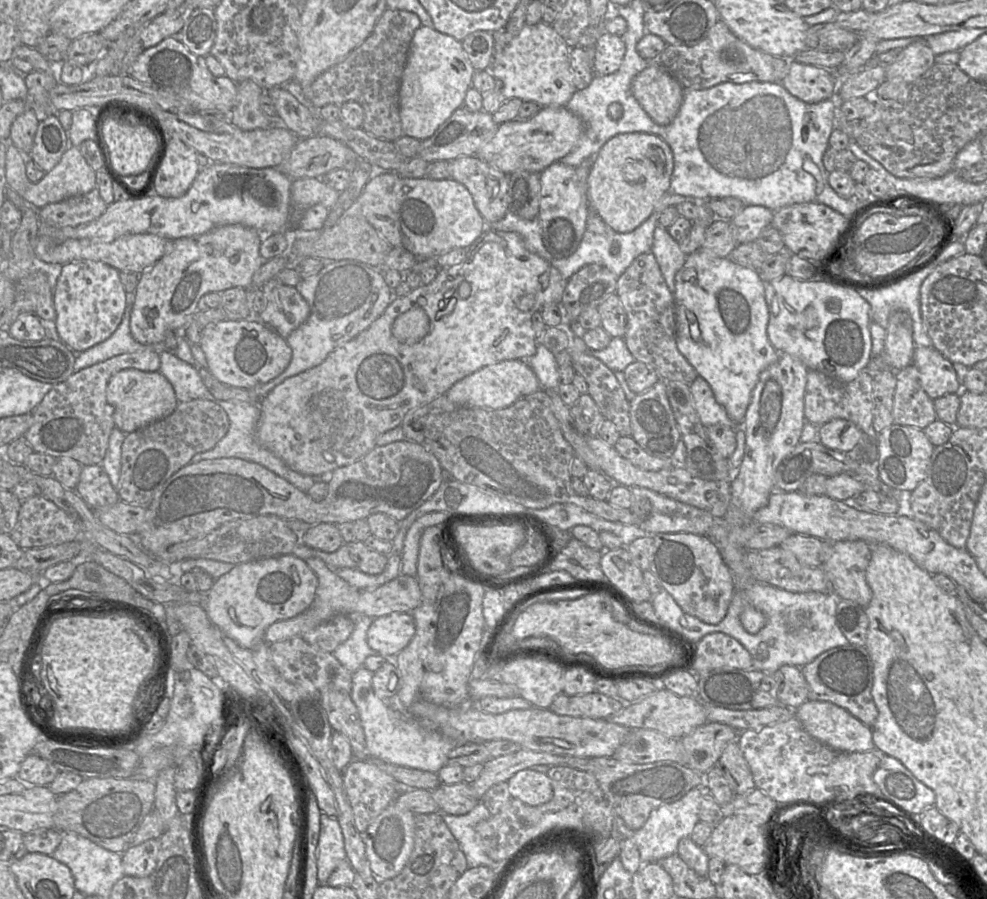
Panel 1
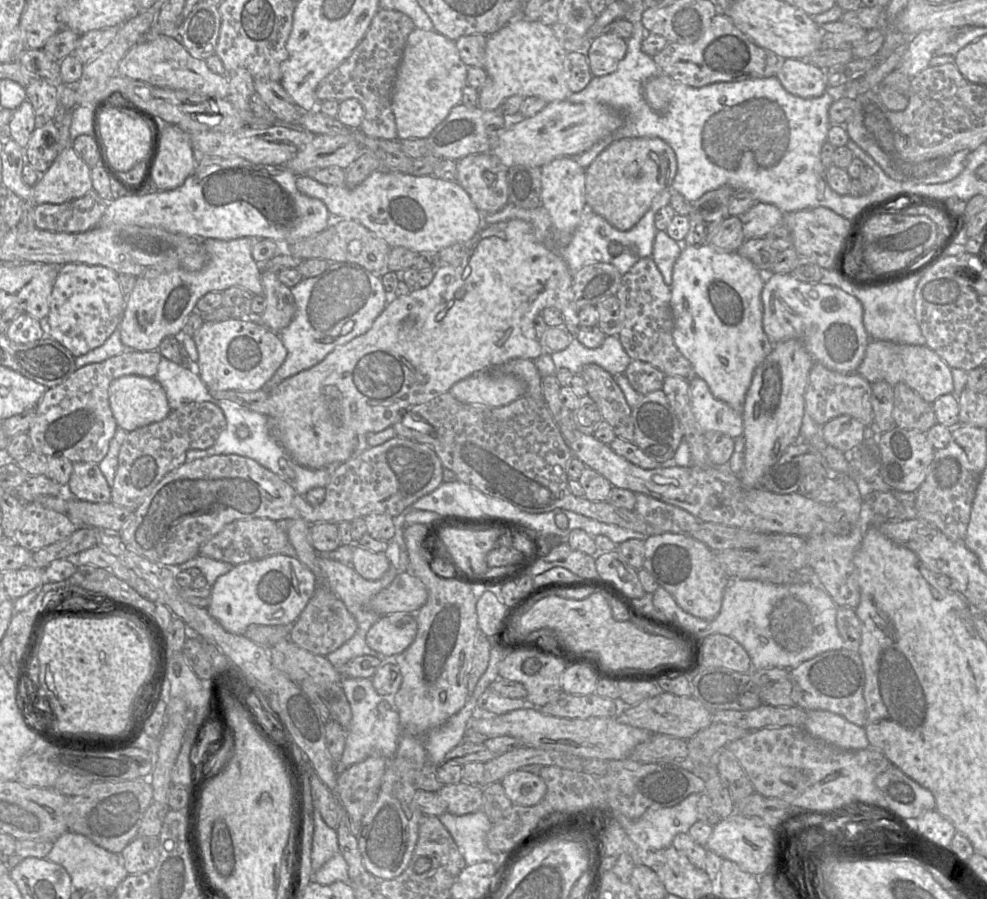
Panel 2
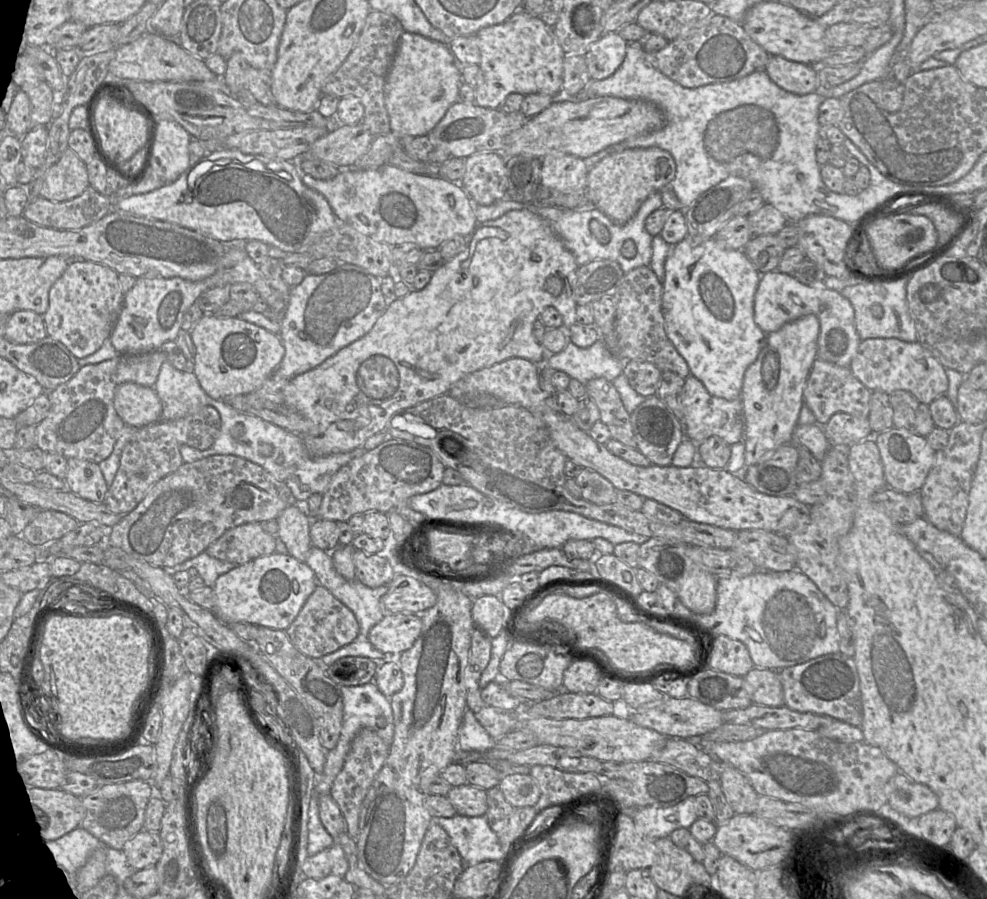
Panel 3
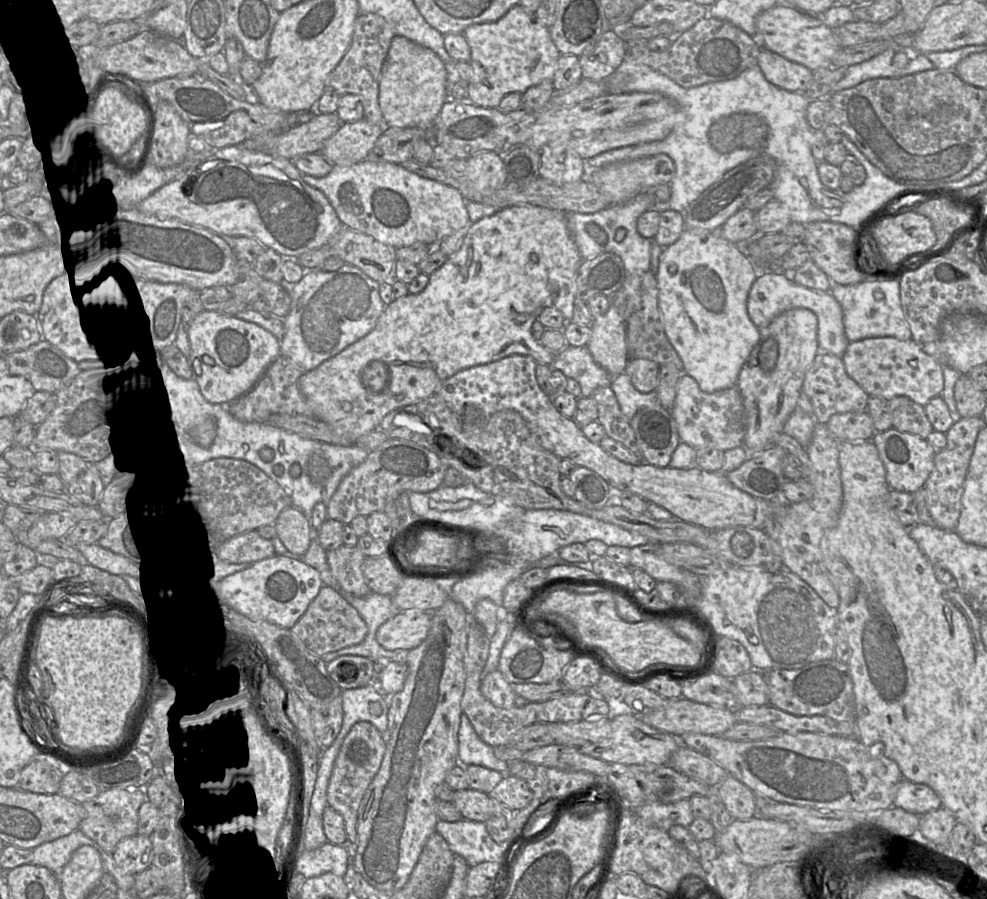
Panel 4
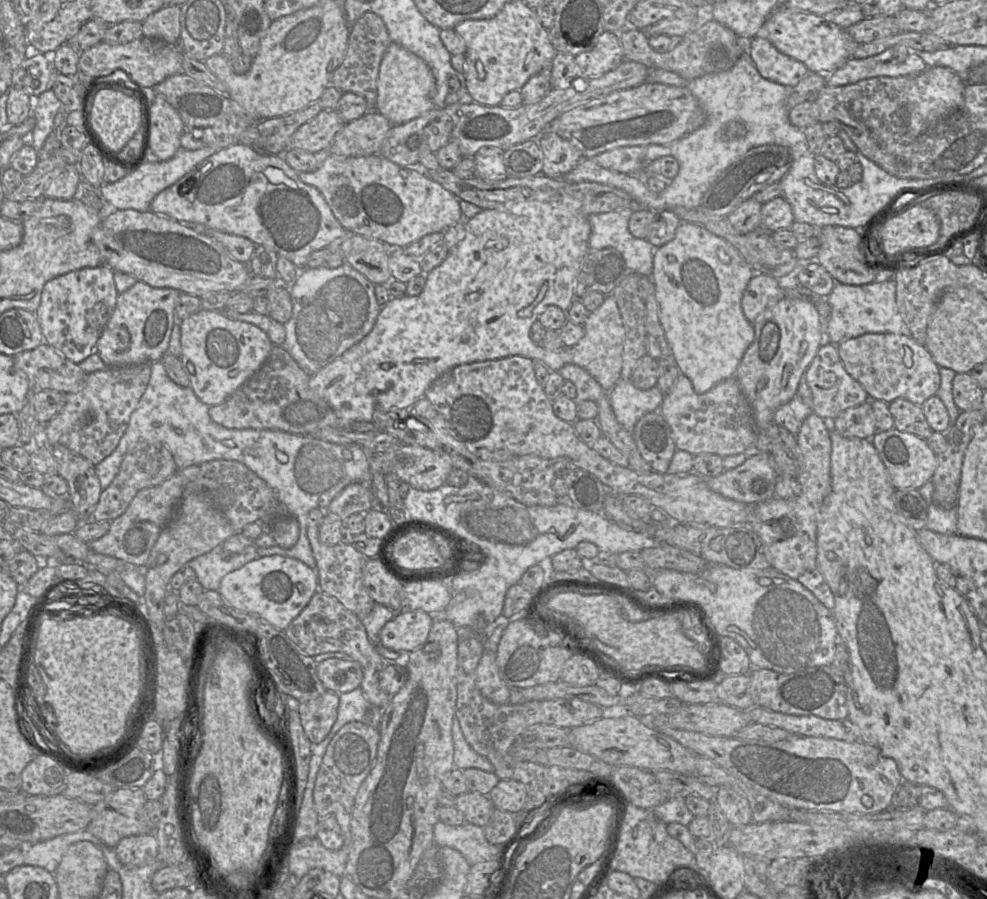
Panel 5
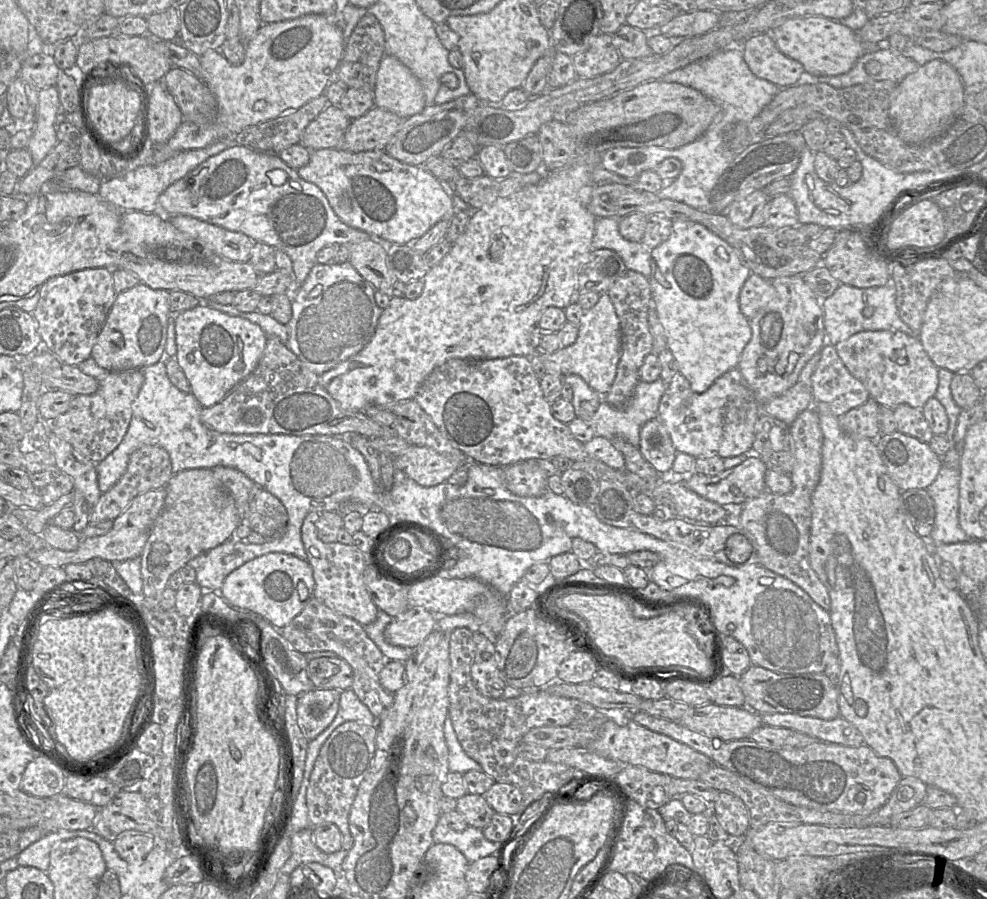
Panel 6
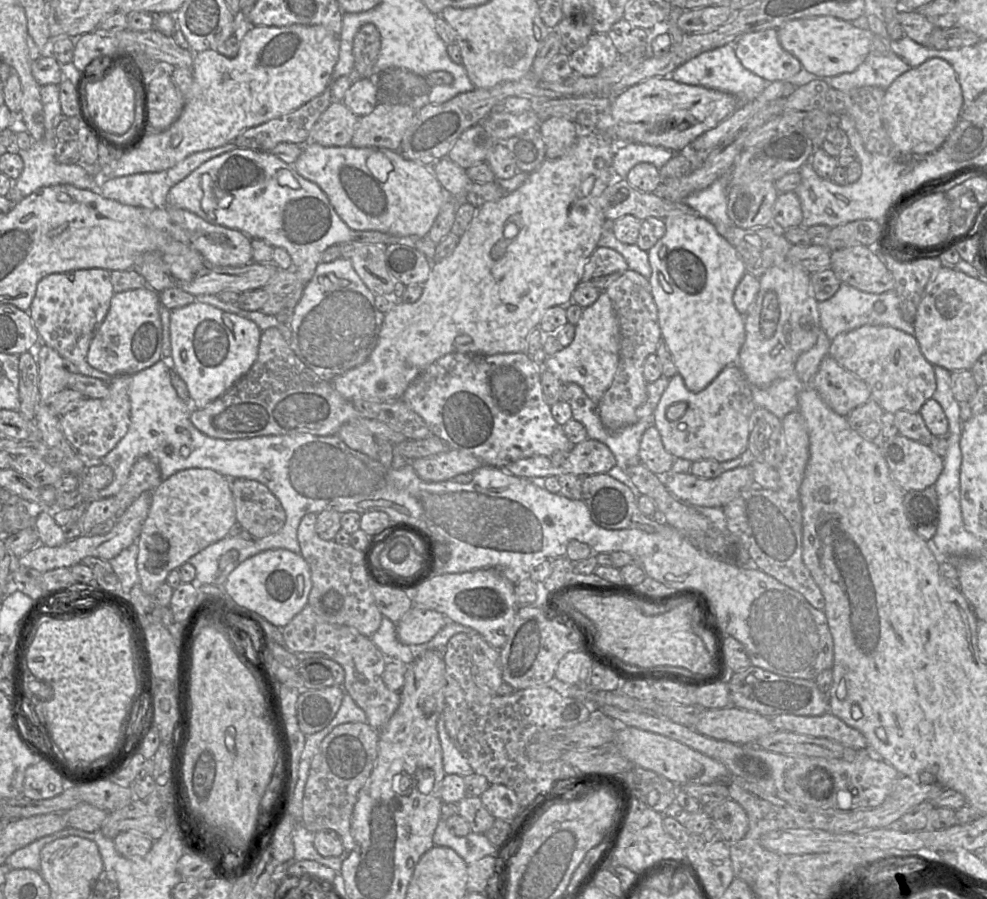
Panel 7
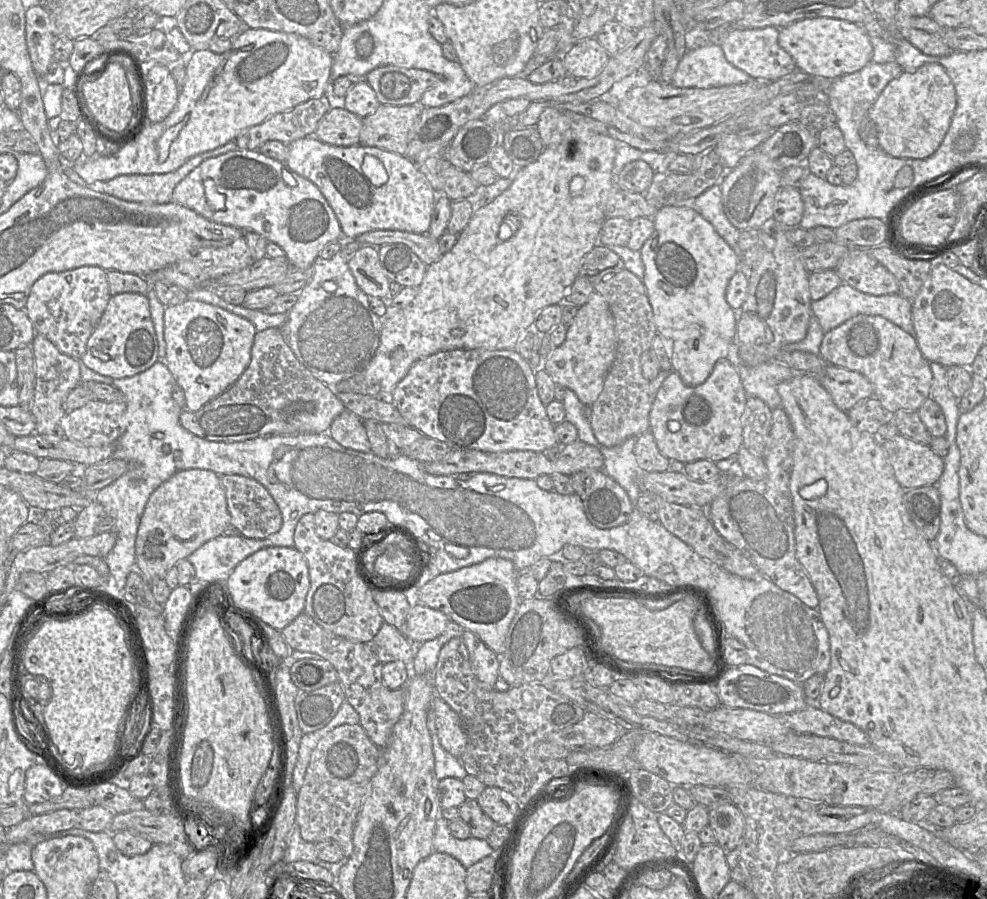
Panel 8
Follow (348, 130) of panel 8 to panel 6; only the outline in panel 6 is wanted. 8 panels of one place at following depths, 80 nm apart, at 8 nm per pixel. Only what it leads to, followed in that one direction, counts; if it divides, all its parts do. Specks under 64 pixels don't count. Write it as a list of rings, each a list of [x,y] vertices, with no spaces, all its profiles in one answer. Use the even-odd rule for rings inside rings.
[[[328,104],[304,129],[299,144],[309,150],[337,148],[351,121],[339,105]]]

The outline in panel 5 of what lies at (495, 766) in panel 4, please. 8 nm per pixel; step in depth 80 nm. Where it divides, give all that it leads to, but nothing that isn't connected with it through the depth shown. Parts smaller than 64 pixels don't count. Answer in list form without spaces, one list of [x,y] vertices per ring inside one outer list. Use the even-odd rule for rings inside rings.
[[[458,719],[452,721],[452,739],[454,746],[453,763],[456,768],[478,768],[485,772],[494,772],[492,763],[484,756],[475,752],[467,743],[462,733]]]

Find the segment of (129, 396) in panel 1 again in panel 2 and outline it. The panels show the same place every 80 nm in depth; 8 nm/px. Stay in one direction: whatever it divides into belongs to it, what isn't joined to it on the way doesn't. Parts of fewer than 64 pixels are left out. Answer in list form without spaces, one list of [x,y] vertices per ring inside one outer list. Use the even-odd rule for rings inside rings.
[[[126,375],[115,379],[109,386],[109,402],[119,428],[127,432],[159,422],[171,412],[166,393],[156,378]]]

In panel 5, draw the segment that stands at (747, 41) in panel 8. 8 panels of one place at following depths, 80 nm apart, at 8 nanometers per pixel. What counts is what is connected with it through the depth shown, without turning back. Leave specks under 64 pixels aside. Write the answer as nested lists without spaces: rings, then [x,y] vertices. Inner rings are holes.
[[[765,37],[751,40],[749,55],[763,78],[789,88],[811,73],[803,63],[779,52]]]

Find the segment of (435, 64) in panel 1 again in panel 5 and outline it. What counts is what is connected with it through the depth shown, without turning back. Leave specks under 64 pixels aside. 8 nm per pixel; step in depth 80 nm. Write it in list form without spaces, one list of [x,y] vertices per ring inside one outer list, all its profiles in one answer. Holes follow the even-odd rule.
[[[391,42],[379,69],[377,79],[376,111],[392,125],[399,125],[422,116],[435,108],[435,78],[423,59],[402,46]]]

